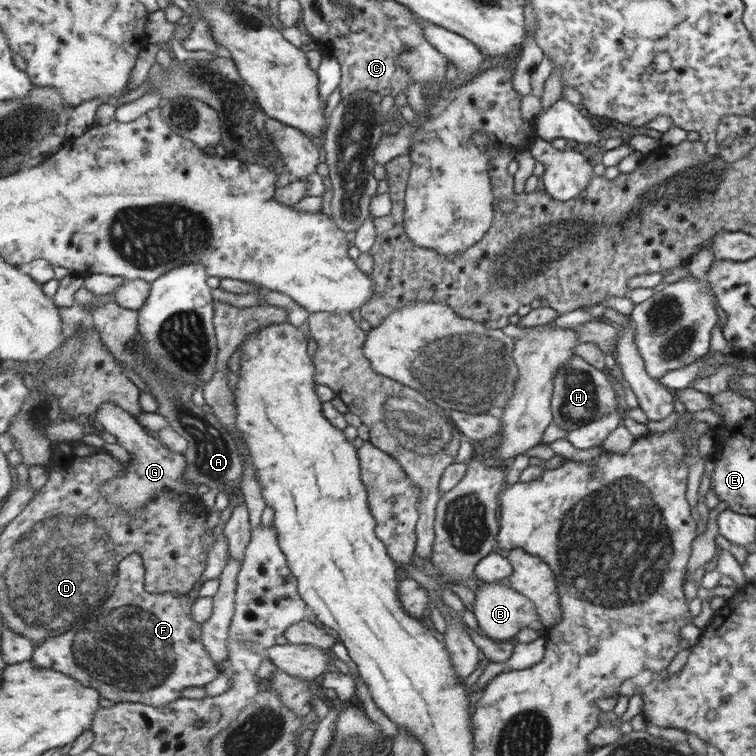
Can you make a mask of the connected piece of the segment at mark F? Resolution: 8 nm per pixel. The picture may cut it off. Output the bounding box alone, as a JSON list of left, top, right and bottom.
[32,553,220,706]

